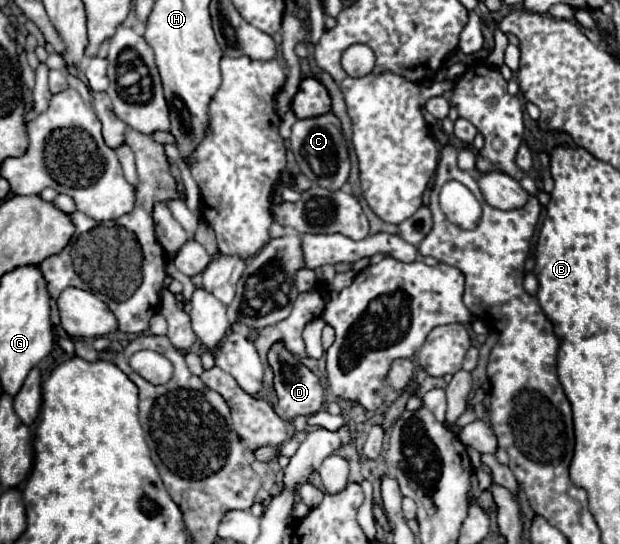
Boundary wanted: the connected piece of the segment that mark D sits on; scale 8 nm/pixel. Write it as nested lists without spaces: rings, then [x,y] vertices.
[[[272,345],[272,349],[268,349],[268,365],[272,365],[272,371],[274,371],[274,393],[278,397],[276,413],[282,419],[290,421],[298,415],[308,417],[322,409],[324,389],[320,385],[320,379],[298,357],[292,357],[292,353],[288,353],[288,349],[284,349],[284,345]]]

